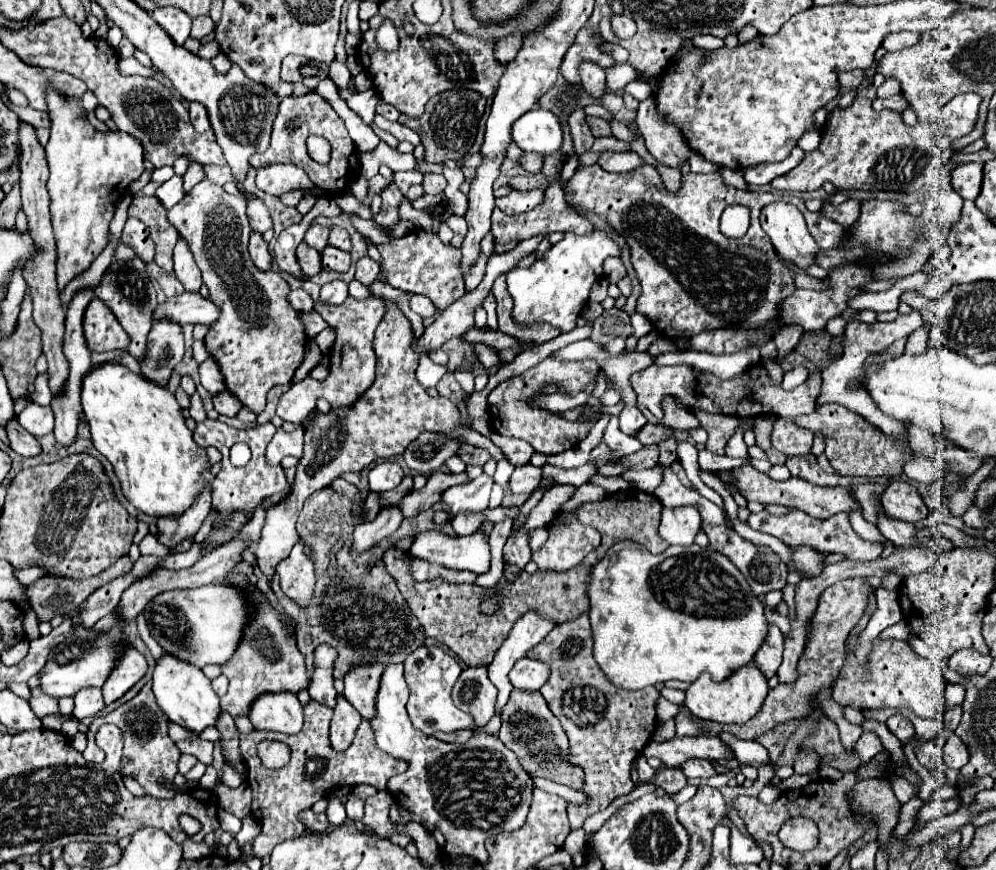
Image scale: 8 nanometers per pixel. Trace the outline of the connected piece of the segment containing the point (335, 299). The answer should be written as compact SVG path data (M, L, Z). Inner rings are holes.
M334 279L330 283L326 283L320 291L320 299L332 305L342 303L348 297L348 283L344 283L342 279Z

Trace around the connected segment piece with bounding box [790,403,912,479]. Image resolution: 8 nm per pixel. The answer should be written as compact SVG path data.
M824 403L820 409L814 409L808 415L790 417L798 427L810 429L812 433L820 433L826 445L826 457L832 463L832 467L838 471L838 475L852 475L852 477L898 477L902 473L902 463L910 459L912 449L896 447L886 435L884 435L884 451L880 443L880 431L870 425L862 415L838 405L838 403Z

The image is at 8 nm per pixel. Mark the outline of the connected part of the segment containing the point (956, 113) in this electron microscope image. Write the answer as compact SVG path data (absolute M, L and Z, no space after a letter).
M960 93L944 107L944 125L916 123L910 127L902 121L902 113L890 111L890 109L874 111L870 99L856 97L850 107L846 109L836 107L834 111L830 111L820 147L812 153L806 153L800 165L796 165L786 175L772 179L770 185L780 191L814 191L814 189L820 189L824 181L834 183L836 189L886 189L886 191L906 191L906 193L922 189L926 181L924 173L928 163L940 161L942 165L950 161L950 157L954 155L952 141L972 131L978 117L978 105L980 105L980 97L976 93Z

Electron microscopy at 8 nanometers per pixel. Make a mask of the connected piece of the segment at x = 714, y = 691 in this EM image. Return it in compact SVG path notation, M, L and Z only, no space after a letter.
M750 661L720 683L714 681L708 673L702 673L688 687L684 703L692 711L692 715L696 715L698 719L708 719L708 721L718 721L718 723L746 723L748 719L752 719L758 713L766 695L768 695L766 675L762 675L762 671L756 667L756 663Z

